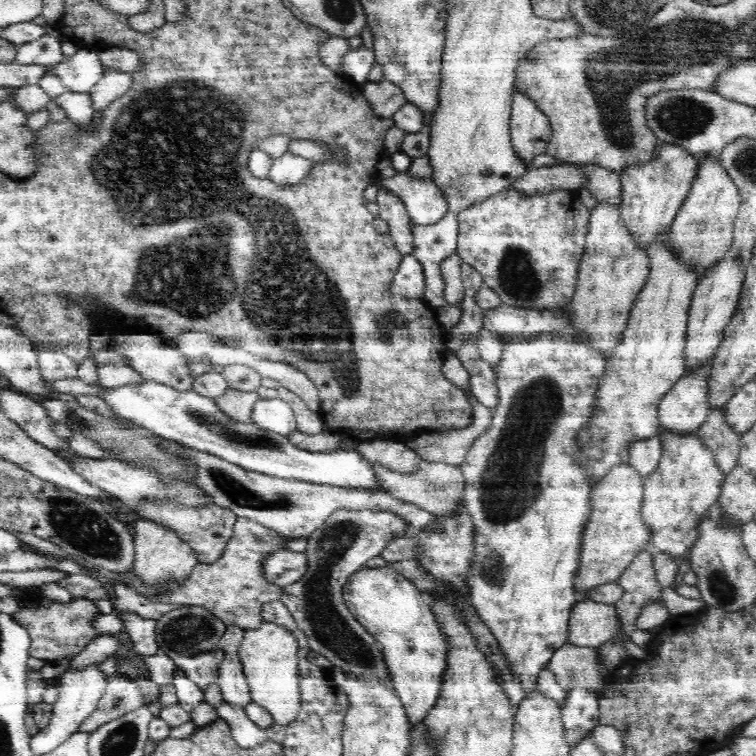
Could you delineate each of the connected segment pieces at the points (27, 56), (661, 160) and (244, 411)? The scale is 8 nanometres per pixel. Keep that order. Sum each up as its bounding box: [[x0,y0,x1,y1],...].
[[14,34,66,66],[619,141,698,250],[213,388,259,424]]

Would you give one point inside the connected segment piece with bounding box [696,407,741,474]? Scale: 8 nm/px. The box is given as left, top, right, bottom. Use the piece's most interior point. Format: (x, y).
(723, 441)

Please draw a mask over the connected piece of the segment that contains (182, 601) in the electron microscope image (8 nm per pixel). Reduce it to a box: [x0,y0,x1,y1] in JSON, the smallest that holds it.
[121,517,290,630]

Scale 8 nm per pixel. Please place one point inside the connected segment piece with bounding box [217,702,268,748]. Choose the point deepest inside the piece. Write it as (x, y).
(247, 734)

